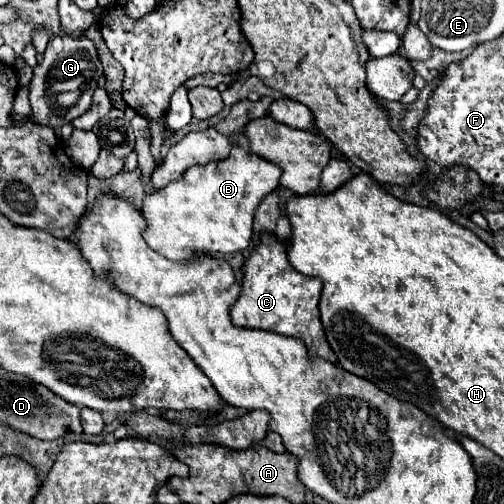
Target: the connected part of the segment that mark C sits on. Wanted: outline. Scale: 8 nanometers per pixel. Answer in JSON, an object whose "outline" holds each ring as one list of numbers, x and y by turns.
{"outline":[[262,233,260,241,262,243,250,253,244,265,242,295,232,307,232,323,244,329,262,329,278,335,298,337,308,347,310,357,322,357,330,363,336,363,336,355,324,337,324,329,318,313,322,281,298,273,288,263,284,241,276,241,274,235,270,233]]}

